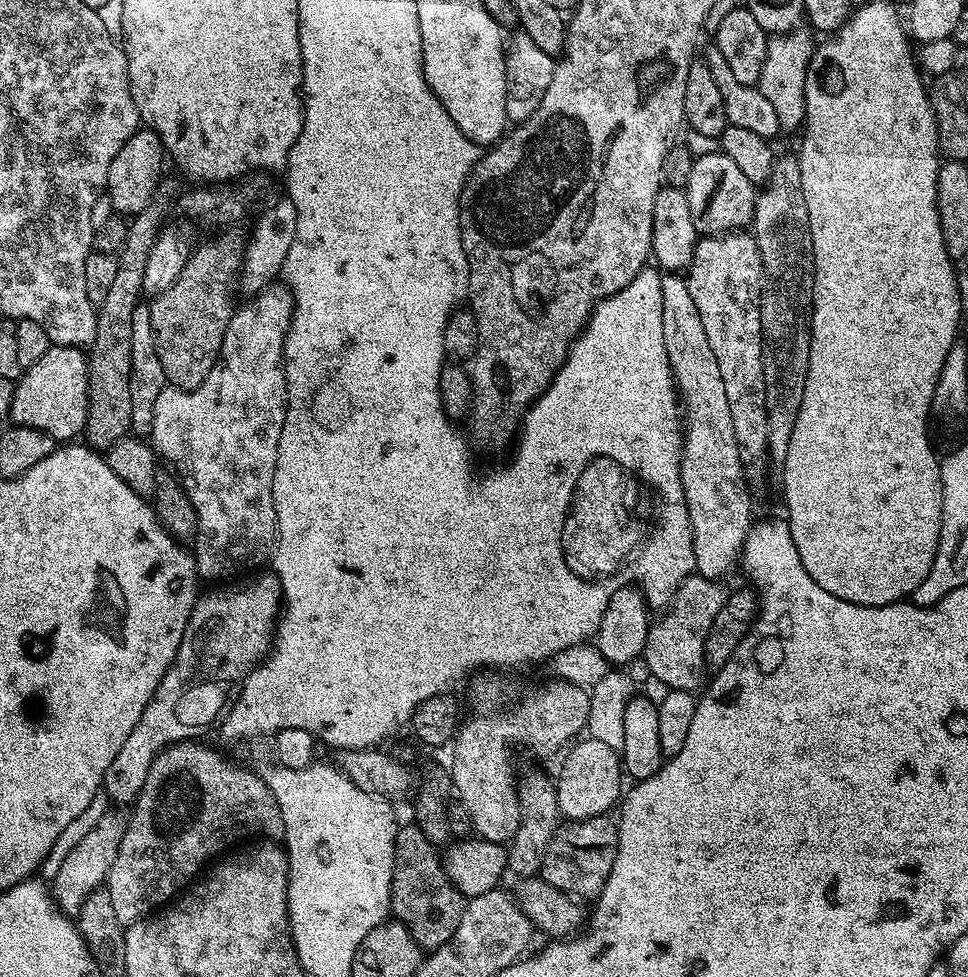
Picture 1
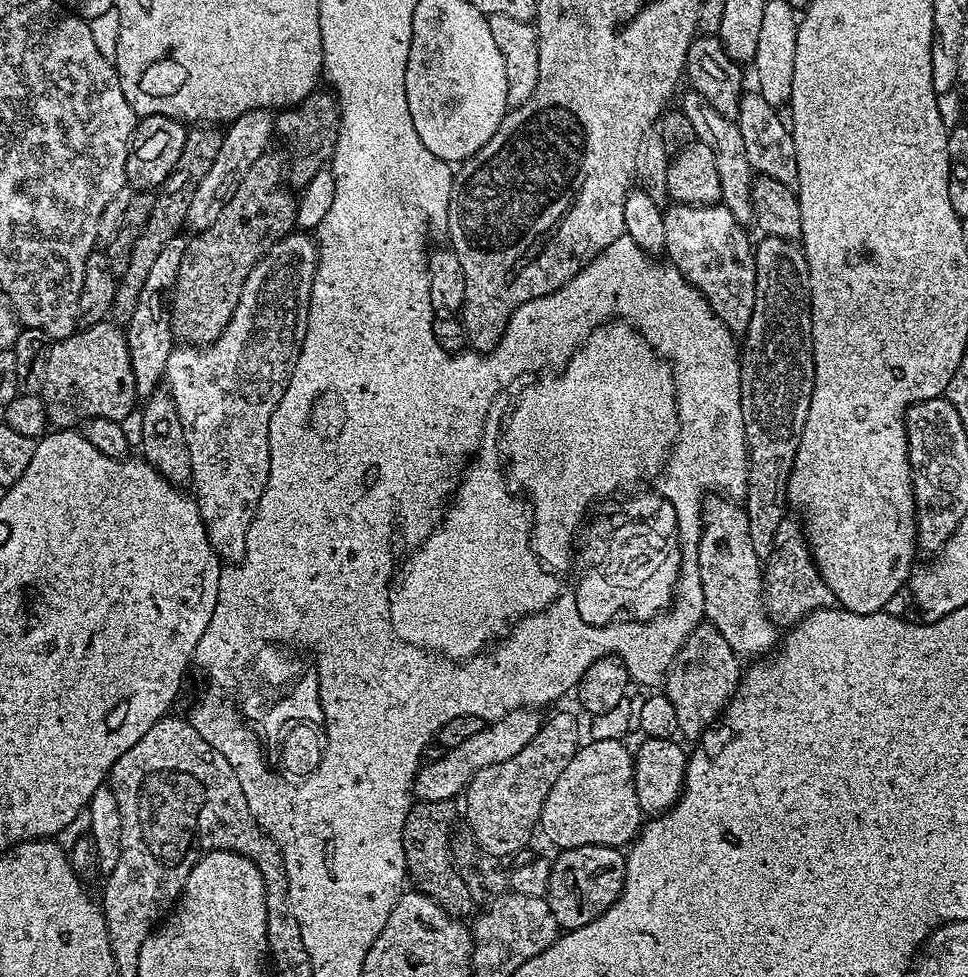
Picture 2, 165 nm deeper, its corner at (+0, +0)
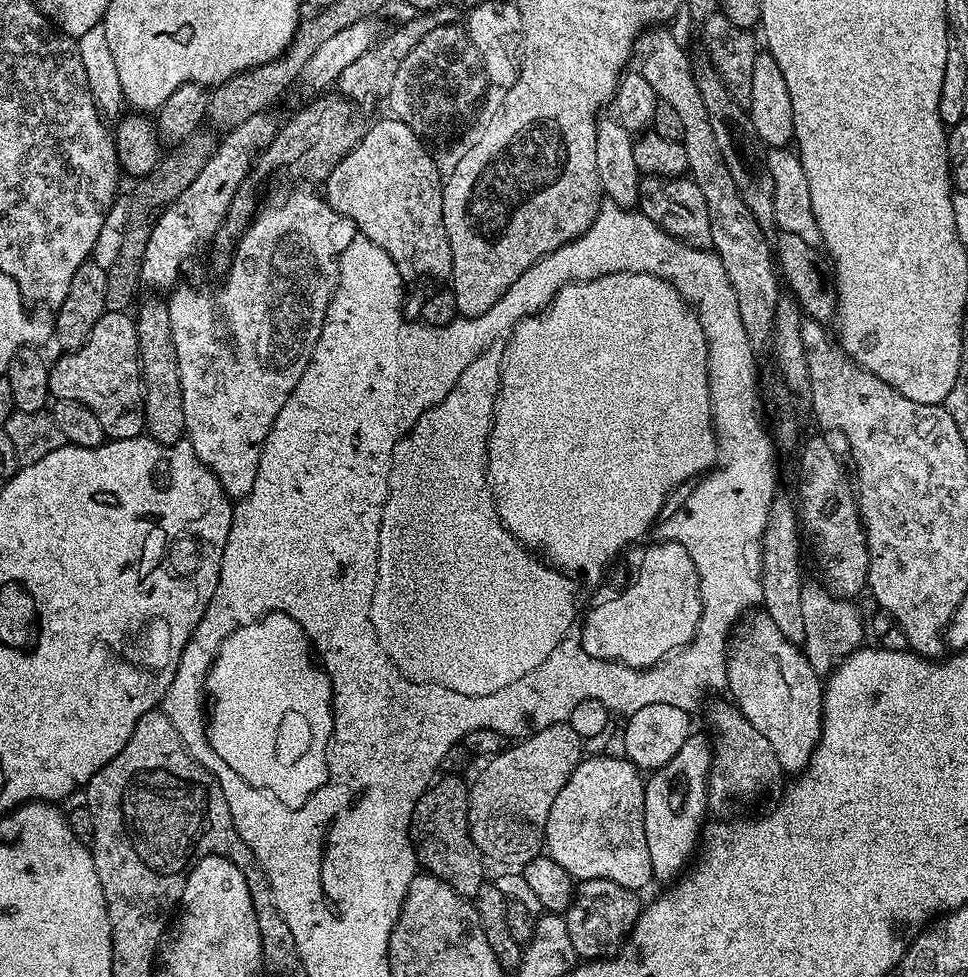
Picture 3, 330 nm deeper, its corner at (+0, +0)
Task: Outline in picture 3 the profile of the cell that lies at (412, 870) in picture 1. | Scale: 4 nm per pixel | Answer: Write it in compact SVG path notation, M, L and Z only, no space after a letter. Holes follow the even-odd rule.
M443 776L428 785L414 806L410 835L416 849L416 859L423 871L446 882L446 886L458 894L474 898L486 882L486 857L478 850L468 829L469 785L463 784L456 776Z

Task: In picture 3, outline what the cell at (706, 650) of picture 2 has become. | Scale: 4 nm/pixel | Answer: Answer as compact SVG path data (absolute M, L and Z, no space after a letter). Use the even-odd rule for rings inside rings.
M725 702L725 704L714 705L708 712L708 724L716 731L716 740L714 736L712 750L712 768L708 772L708 807L713 813L716 811L720 815L717 817L727 817L729 814L735 813L732 812L735 808L740 808L743 804L758 799L763 792L781 787L782 769L770 742L766 742L766 738L762 738L762 734L758 734L758 730L754 730L754 726L750 726L750 722L746 722L746 718L735 704Z

